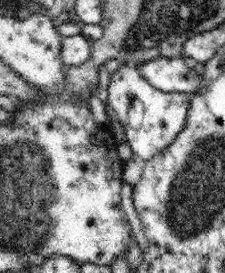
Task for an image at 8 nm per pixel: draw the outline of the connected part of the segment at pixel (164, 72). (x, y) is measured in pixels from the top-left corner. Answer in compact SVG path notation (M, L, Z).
M159 57L135 66L154 88L161 91L192 95L201 89L201 74L189 68L183 58Z

